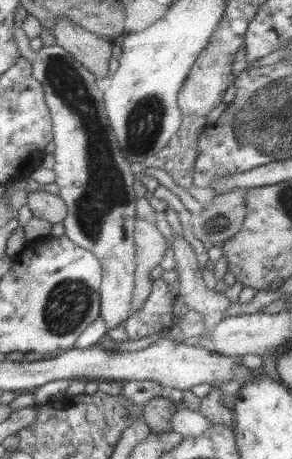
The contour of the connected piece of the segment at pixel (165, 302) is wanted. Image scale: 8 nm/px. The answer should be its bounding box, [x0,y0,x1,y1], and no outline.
[123,279,177,339]

